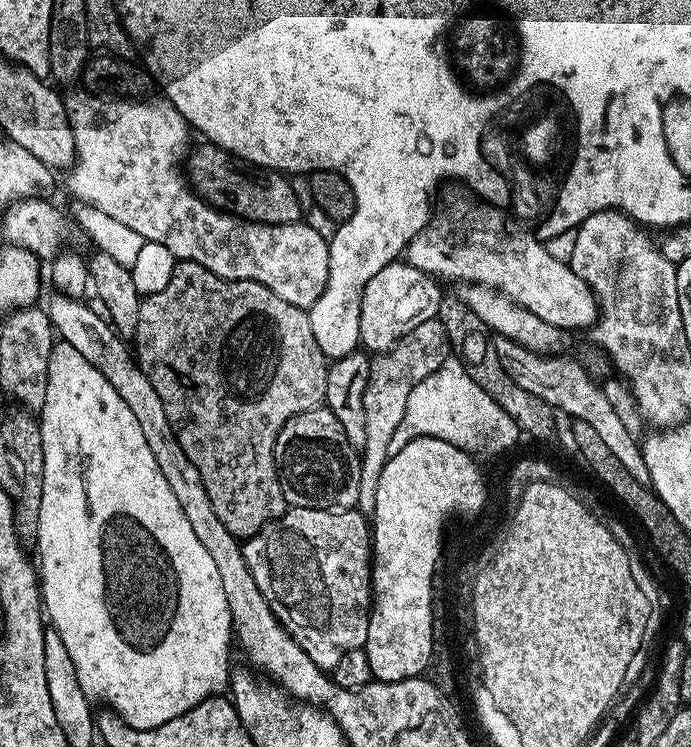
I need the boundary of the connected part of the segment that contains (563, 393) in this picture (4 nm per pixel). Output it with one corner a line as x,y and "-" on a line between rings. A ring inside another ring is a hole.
497,335
494,343
506,374
510,374
510,378
514,378
514,382
518,382
522,390
530,390
530,394
545,400
557,413
565,412
572,420
587,422
601,436
602,442
606,442
614,458
618,458
618,462
622,462
622,466
626,466
626,470
630,470
630,474
634,474
638,482
651,485
652,479
646,470
641,445
632,437
631,430
624,425
623,418
616,413
607,394
588,377
587,370
578,361
571,360
565,354
531,352
529,348
524,348
505,336

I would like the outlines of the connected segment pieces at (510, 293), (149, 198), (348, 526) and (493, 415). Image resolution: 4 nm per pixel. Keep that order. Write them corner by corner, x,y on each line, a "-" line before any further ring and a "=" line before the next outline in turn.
463,191
445,194
445,204
435,209
434,219
408,243
407,263
441,281
485,284
555,328
591,329
598,319
598,301
591,286
574,274
571,263
553,258
513,216
=
79,90
80,92
67,93
64,96
64,109
68,115
70,122
70,130
74,130
74,142
76,143
76,162
72,165
68,176
68,188
77,197
79,203
89,204
98,210
102,210
102,214
110,214
110,218
115,218
118,222
123,222
125,226
130,226
130,230
138,230
138,234
142,234
144,241
153,240
154,242
162,242
162,246
166,246
166,250
170,250
170,254
174,254
177,260
189,260
190,262
198,262
198,266
206,266
206,270
210,270
214,274
218,274
224,280
253,280
262,286
266,286
270,290
274,290
274,294
278,294
278,298
286,298
286,302
290,302
294,306
305,310
312,307
314,302
318,302
318,298
324,290
326,290
326,282
328,281
328,271
330,270
330,262
328,261
328,240
316,228
311,228
307,222
299,224
256,224
252,220
241,220
239,216
225,212
219,208
213,208
207,204
204,199
192,191
185,173
182,171
181,165
185,163
186,157
189,155
188,148
188,132
190,126
182,118
182,114
178,114
178,110
172,105
167,98
159,98
160,100
144,100
148,98
120,98
124,100
115,100
112,94
97,94
92,90
=
289,507
285,515
279,516
268,527
258,534
247,537
243,541
244,561
266,602
271,606
272,613
280,620
282,627
292,633
292,639
310,654
310,658
319,668
331,670
338,666
338,658
355,648
363,648
368,633
368,614
370,611
370,585
372,582
372,541
370,539
370,524
365,513
359,510
333,510
330,508
293,508
=
459,358
444,360
442,366
430,374
430,378
418,382
418,386
410,390
408,416
410,424
412,420
413,437
438,438
473,454
488,448
489,454
496,456
522,440
522,433
514,418
510,418
510,414
506,414
506,410
502,410
502,406
498,406
498,402
494,402
494,398
490,398
482,386
478,386
478,382
474,382

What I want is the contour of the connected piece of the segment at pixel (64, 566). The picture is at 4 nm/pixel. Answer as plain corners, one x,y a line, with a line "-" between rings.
63,342
52,345
50,366
48,367
48,385
46,386
46,402
39,409
38,423
42,434
42,454
44,455
44,477
42,478
42,506
38,514
38,534
34,547
40,551
38,556
38,575
42,589
42,607
46,620
51,627
58,630
62,642
66,642
66,651
74,662
74,670
78,670
78,682
89,700
99,702
105,700
107,707
128,723
131,728
150,730
186,714
194,706
198,706
211,696
219,696
229,687
230,665
228,666
228,647
234,644
234,621
232,612
226,602
226,590
222,590
222,578
218,578
218,566
214,566
214,558
206,551
206,546
198,542
194,535
194,526
182,514
182,506
178,506
178,498
174,498
174,490
170,490
170,482
162,478
162,470
158,470
158,462
150,446
146,446
146,438
138,426
138,418
130,411
130,406
106,382
99,368
90,366
74,346

